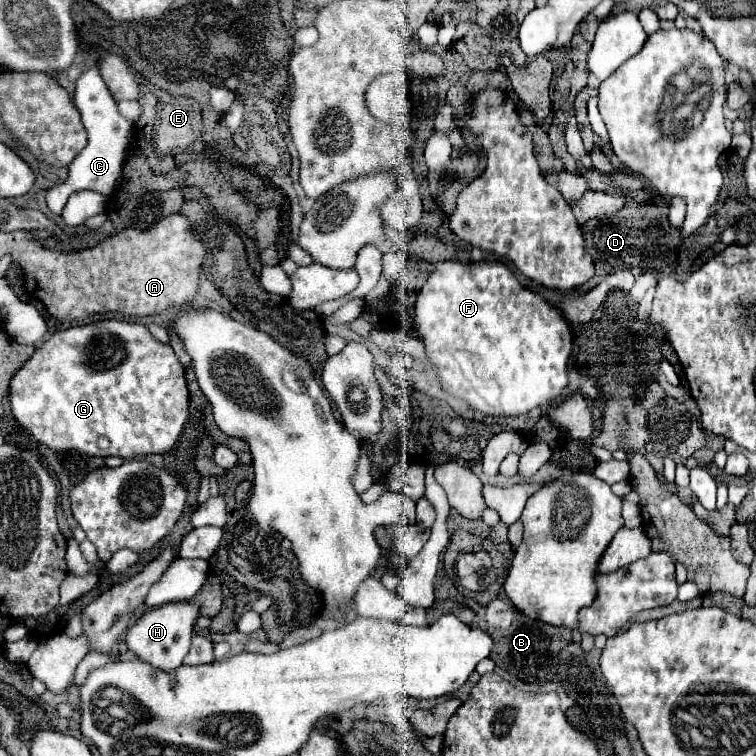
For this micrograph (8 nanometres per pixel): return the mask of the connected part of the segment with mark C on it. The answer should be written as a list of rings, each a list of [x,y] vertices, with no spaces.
[[[91,67],[89,71],[81,73],[81,77],[77,79],[73,103],[81,113],[81,121],[83,121],[83,125],[89,133],[89,143],[77,155],[77,159],[71,163],[69,179],[63,185],[55,185],[55,187],[47,189],[45,201],[47,201],[47,207],[55,215],[61,215],[61,211],[63,211],[71,193],[77,193],[77,191],[83,191],[83,189],[91,189],[91,191],[97,191],[101,195],[111,195],[113,193],[113,189],[117,187],[117,181],[121,179],[125,149],[127,149],[127,145],[133,137],[133,129],[135,129],[135,125],[131,121],[127,121],[117,111],[117,103],[111,97],[111,93],[107,91],[107,85],[103,83],[97,67]]]

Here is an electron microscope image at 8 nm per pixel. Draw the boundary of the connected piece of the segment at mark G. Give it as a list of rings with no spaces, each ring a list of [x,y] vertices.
[[[105,319],[105,321],[97,321],[91,325],[83,325],[83,327],[69,327],[65,331],[55,333],[49,341],[45,341],[41,347],[35,349],[33,357],[15,373],[15,377],[11,379],[11,387],[9,387],[9,397],[11,397],[11,407],[15,413],[15,419],[19,421],[21,427],[25,427],[37,441],[45,443],[47,447],[55,449],[55,451],[67,451],[67,449],[75,449],[75,451],[83,451],[87,455],[97,455],[97,457],[109,457],[109,455],[119,455],[123,459],[131,459],[131,457],[139,457],[139,455],[151,455],[151,453],[165,453],[169,451],[181,429],[183,423],[189,415],[189,389],[187,389],[187,381],[185,381],[185,369],[179,363],[175,351],[167,345],[161,345],[143,325],[137,323],[125,323],[125,321],[117,321],[117,319]]]

